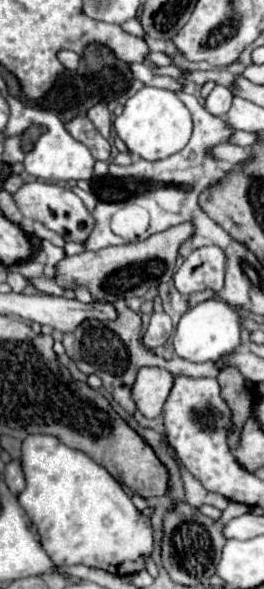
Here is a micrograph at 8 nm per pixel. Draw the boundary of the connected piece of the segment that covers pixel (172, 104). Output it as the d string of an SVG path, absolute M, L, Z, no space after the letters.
M143 87L127 103L123 113L113 123L117 135L123 139L131 155L137 155L145 161L159 161L177 151L181 151L191 137L191 113L169 89Z

